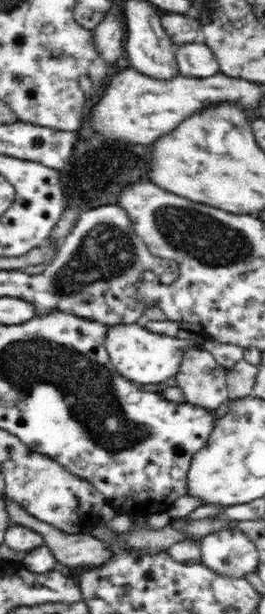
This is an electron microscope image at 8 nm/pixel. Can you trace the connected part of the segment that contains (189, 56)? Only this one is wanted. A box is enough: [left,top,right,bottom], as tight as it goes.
[175,43,220,79]

